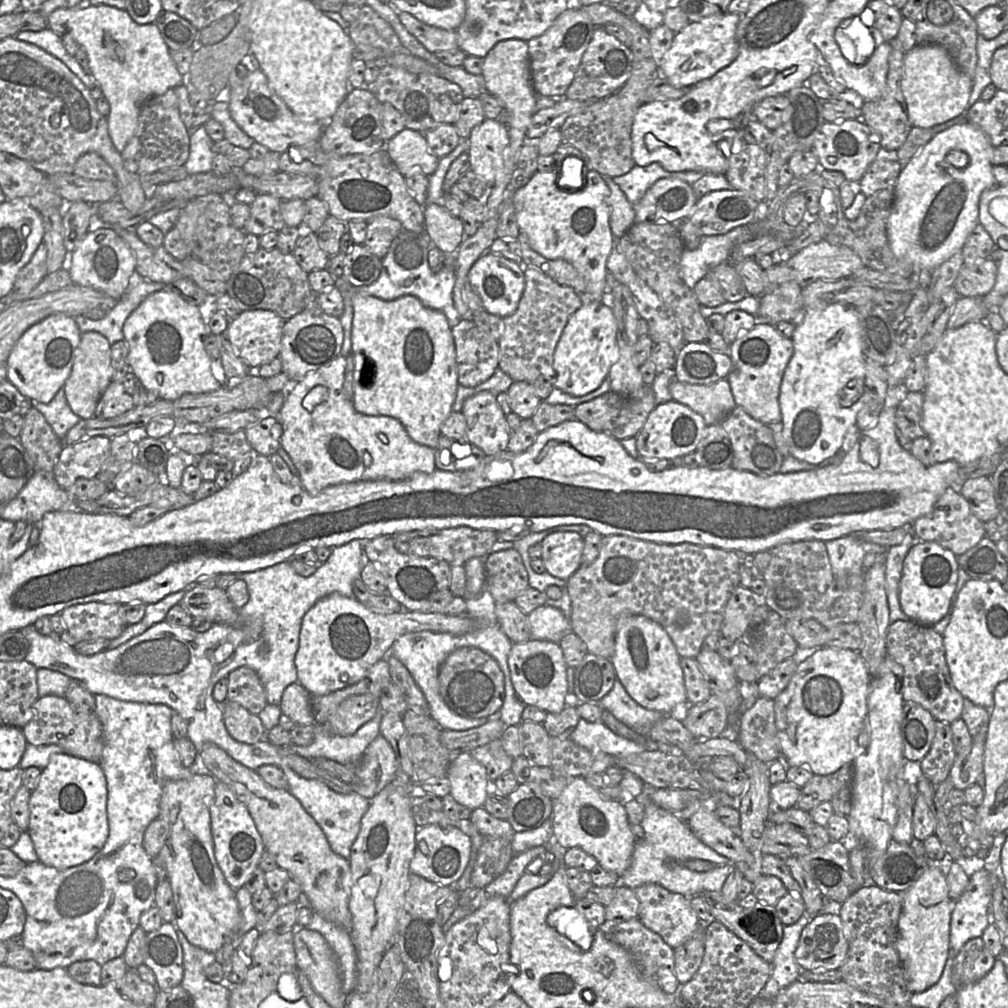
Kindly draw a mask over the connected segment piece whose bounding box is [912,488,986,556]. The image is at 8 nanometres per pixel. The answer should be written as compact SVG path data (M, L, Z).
M953 488L943 493L929 513L912 523L912 531L920 541L936 542L955 556L964 554L986 536L984 523L972 513L966 499Z

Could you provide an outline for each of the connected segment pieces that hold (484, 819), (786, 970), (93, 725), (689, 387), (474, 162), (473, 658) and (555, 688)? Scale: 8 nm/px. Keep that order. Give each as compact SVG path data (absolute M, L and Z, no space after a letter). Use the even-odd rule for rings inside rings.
M484 807L472 810L469 820L483 837L471 874L471 886L482 888L500 876L513 858L515 831L508 820L494 817Z
M806 913L793 924L783 925L781 942L771 962L771 974L758 997L772 1001L783 989L800 978L800 967L794 959L794 951L802 929L810 918Z
M43 696L33 704L33 717L21 729L28 744L57 745L68 755L100 763L104 747L102 725L95 714L78 714L64 697Z
M673 378L669 392L672 400L702 416L707 426L719 424L736 407L726 379L708 385L694 385Z
M484 119L469 136L470 169L492 186L503 166L503 154L509 144L509 131L496 119Z
M461 647L453 651L439 670L439 690L446 705L466 718L484 718L498 712L505 700L504 674L497 661L484 651Z
M537 639L513 643L508 665L514 689L526 705L537 706L548 713L559 713L565 708L567 664L559 643Z

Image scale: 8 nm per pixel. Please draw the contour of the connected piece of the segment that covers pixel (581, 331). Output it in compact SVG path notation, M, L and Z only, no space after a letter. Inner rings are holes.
M586 300L564 327L553 356L553 386L571 396L596 390L609 374L617 354L617 326L606 300Z

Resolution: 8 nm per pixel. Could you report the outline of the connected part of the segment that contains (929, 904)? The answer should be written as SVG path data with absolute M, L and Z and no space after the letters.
M946 862L931 864L902 894L896 949L905 972L907 987L913 993L935 984L943 972L950 949L950 920L954 901L949 897Z

